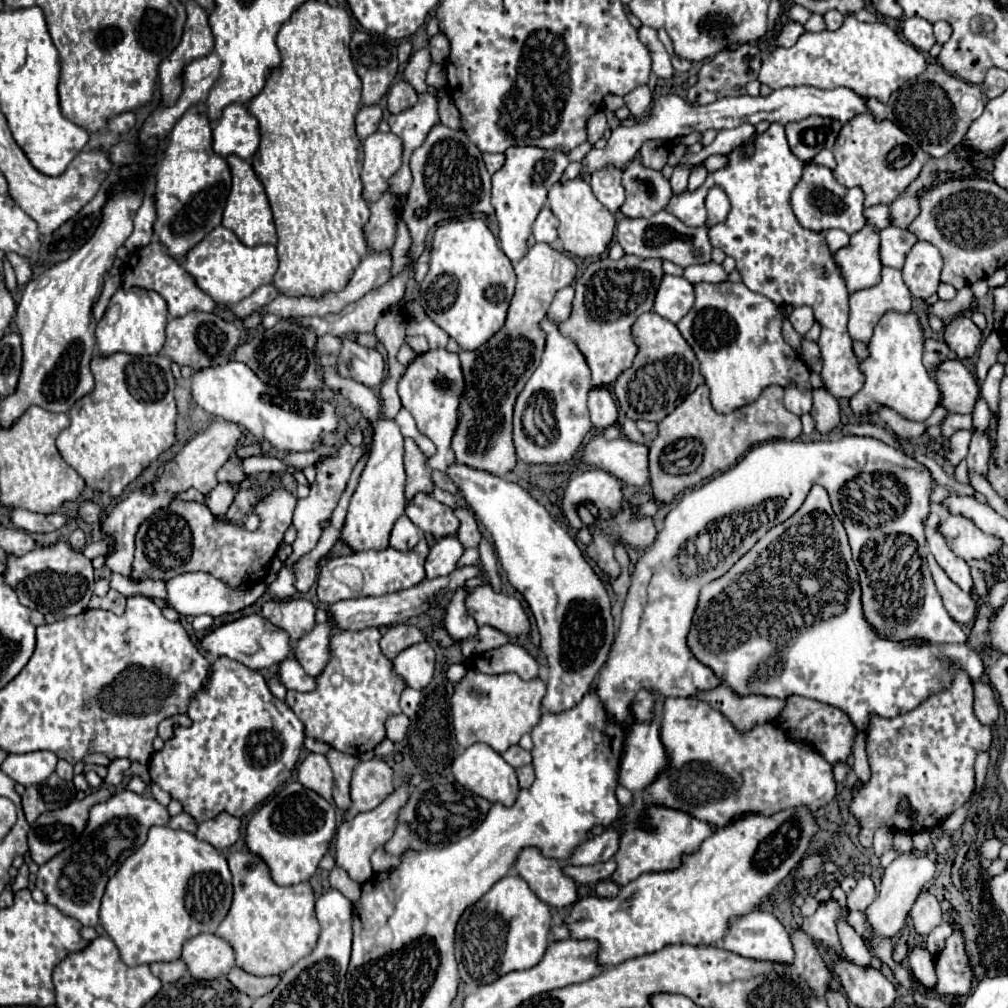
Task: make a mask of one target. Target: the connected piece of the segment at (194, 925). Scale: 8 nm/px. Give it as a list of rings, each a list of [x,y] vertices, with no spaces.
[[[167,825],[151,827],[147,841],[131,857],[127,857],[119,871],[109,879],[101,901],[99,921],[129,967],[145,963],[149,965],[155,961],[177,961],[181,957],[181,947],[185,941],[199,933],[217,931],[219,923],[229,911],[231,895],[231,873],[221,851],[187,831],[171,829]]]

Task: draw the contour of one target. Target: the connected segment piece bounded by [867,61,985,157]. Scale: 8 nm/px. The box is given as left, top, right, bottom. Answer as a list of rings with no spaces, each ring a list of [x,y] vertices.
[[[929,61],[927,69],[909,79],[903,89],[897,89],[887,103],[869,99],[867,105],[871,105],[871,115],[877,121],[895,121],[909,137],[919,141],[927,155],[943,157],[943,153],[949,153],[965,137],[969,125],[983,113],[985,97],[977,85],[953,77],[937,61]]]

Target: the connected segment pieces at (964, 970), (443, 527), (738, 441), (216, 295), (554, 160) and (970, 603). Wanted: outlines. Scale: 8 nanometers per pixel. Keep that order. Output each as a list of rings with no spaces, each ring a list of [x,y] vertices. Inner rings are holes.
[[[953,931],[953,935],[947,939],[947,949],[937,959],[935,971],[939,977],[939,983],[935,987],[937,993],[949,997],[965,997],[971,991],[973,973],[967,965],[961,931]]]
[[[421,495],[415,497],[415,501],[409,501],[405,509],[407,517],[421,527],[425,533],[433,537],[447,537],[447,535],[457,535],[459,529],[459,519],[455,517],[453,509],[435,501],[431,495]]]
[[[699,385],[673,413],[659,423],[659,435],[649,445],[651,489],[657,501],[671,503],[679,493],[697,487],[703,479],[733,467],[753,445],[771,439],[797,439],[801,435],[801,421],[783,405],[783,389],[779,385],[767,387],[755,403],[721,415],[709,401],[707,385]]]
[[[219,225],[209,235],[205,235],[189,253],[183,257],[181,267],[195,279],[197,287],[207,293],[219,305],[235,305],[243,297],[249,297],[257,287],[273,281],[277,271],[277,253],[273,245],[243,245],[237,235]]]
[[[583,143],[577,149],[573,149],[569,155],[547,151],[539,147],[511,147],[505,151],[505,165],[491,177],[493,189],[491,189],[491,203],[495,207],[497,223],[499,223],[499,241],[505,255],[517,263],[527,253],[527,239],[531,237],[531,225],[541,211],[541,207],[547,201],[547,189],[561,179],[565,167],[571,161],[583,161],[589,153],[591,143]],[[533,173],[533,177],[531,177]]]
[[[933,555],[927,557],[929,561],[929,569],[933,573],[937,591],[943,599],[945,609],[949,611],[949,615],[959,623],[959,625],[971,625],[977,617],[977,607],[987,601],[987,581],[983,577],[983,573],[975,573],[975,581],[973,581],[973,589],[971,591],[961,591],[949,577],[947,573],[937,565],[937,561],[933,559]]]

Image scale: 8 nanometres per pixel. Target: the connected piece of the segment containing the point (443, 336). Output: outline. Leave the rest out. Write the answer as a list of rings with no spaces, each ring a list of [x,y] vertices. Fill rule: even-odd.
[[[429,317],[421,322],[410,322],[407,324],[407,333],[423,333],[428,340],[429,349],[433,350],[439,347],[446,347],[449,336],[439,326],[435,325]]]

